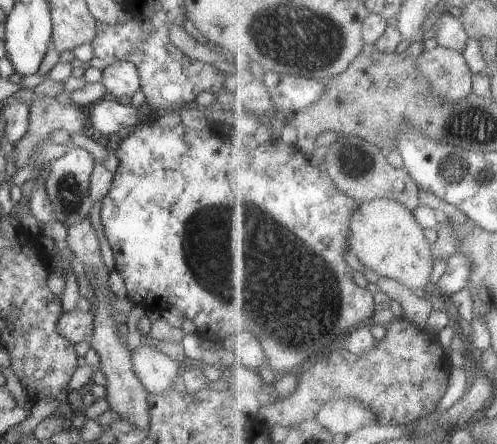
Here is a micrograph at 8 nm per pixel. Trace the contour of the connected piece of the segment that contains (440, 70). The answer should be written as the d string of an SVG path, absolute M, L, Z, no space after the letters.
M438 44L420 56L418 68L432 82L428 94L442 102L462 102L475 93L475 72L463 52Z

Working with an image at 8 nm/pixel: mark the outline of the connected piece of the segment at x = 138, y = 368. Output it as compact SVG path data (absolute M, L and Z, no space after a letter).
M142 342L138 348L130 349L130 358L136 376L148 393L162 394L174 388L180 364L160 349Z

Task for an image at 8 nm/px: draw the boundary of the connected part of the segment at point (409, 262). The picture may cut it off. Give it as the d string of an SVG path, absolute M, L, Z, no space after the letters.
M376 198L361 203L353 216L352 230L353 252L362 264L376 271L381 278L398 280L410 288L432 287L432 274L436 266L434 245L426 236L426 229L416 214L396 199Z

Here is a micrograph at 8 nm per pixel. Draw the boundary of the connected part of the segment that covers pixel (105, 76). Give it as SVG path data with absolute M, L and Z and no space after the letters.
M130 61L114 62L102 70L102 84L109 98L132 97L140 88L140 77Z

